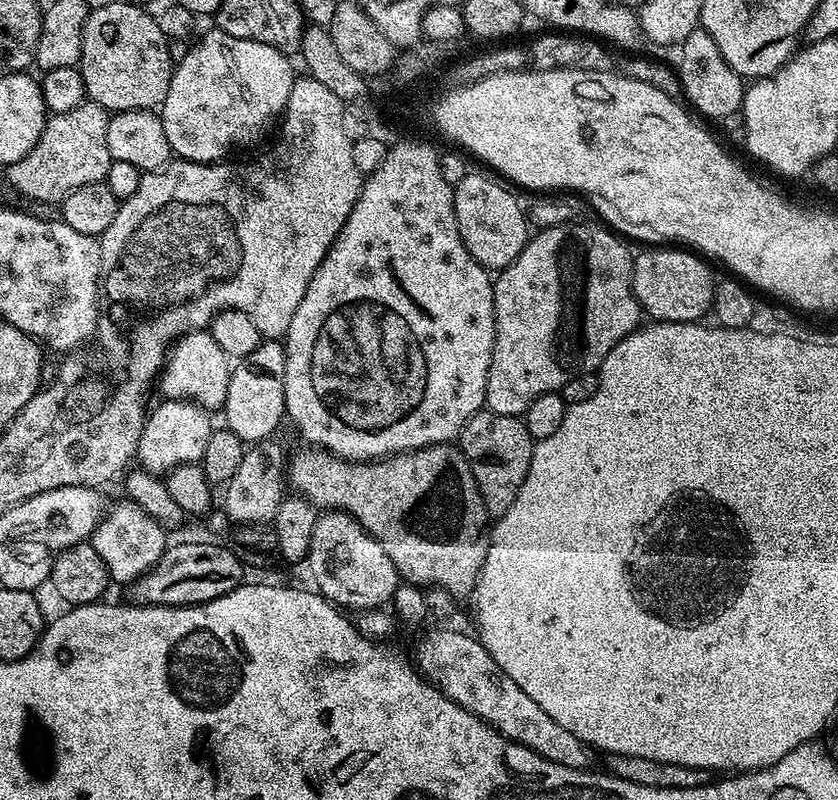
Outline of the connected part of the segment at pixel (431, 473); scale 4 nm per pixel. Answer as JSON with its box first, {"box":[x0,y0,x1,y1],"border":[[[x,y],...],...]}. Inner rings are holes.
{"box":[286,442,490,598],"border":[[[449,442],[446,444],[431,444],[430,446],[426,446],[425,448],[416,448],[413,452],[398,452],[395,456],[385,456],[379,460],[370,460],[367,462],[357,462],[355,460],[344,460],[340,456],[334,456],[330,452],[325,452],[324,449],[318,448],[315,446],[304,446],[301,447],[301,452],[297,454],[296,457],[293,458],[292,461],[287,461],[286,464],[286,480],[289,484],[292,483],[293,493],[299,494],[303,499],[306,499],[311,502],[312,507],[317,510],[335,510],[340,514],[347,514],[352,517],[353,520],[359,522],[359,524],[369,532],[376,540],[380,541],[383,544],[384,549],[386,550],[386,554],[390,554],[390,562],[394,562],[394,566],[396,567],[397,572],[400,573],[401,581],[414,584],[417,586],[423,586],[425,589],[429,588],[440,588],[443,592],[449,592],[452,596],[457,598],[463,598],[463,596],[471,597],[476,590],[476,583],[478,582],[478,578],[480,577],[480,571],[482,570],[482,566],[486,562],[486,554],[488,553],[488,541],[490,539],[490,517],[488,515],[488,511],[486,510],[486,506],[482,502],[482,494],[478,490],[478,486],[474,482],[474,474],[470,470],[470,462],[468,459],[464,457],[463,452],[460,451],[459,447],[455,443]]]}

